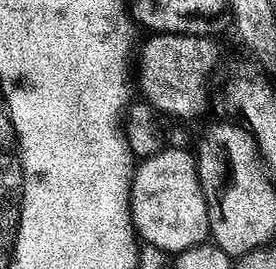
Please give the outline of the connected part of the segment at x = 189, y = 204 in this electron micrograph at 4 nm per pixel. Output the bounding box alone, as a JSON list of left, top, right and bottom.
[132,148,209,252]

